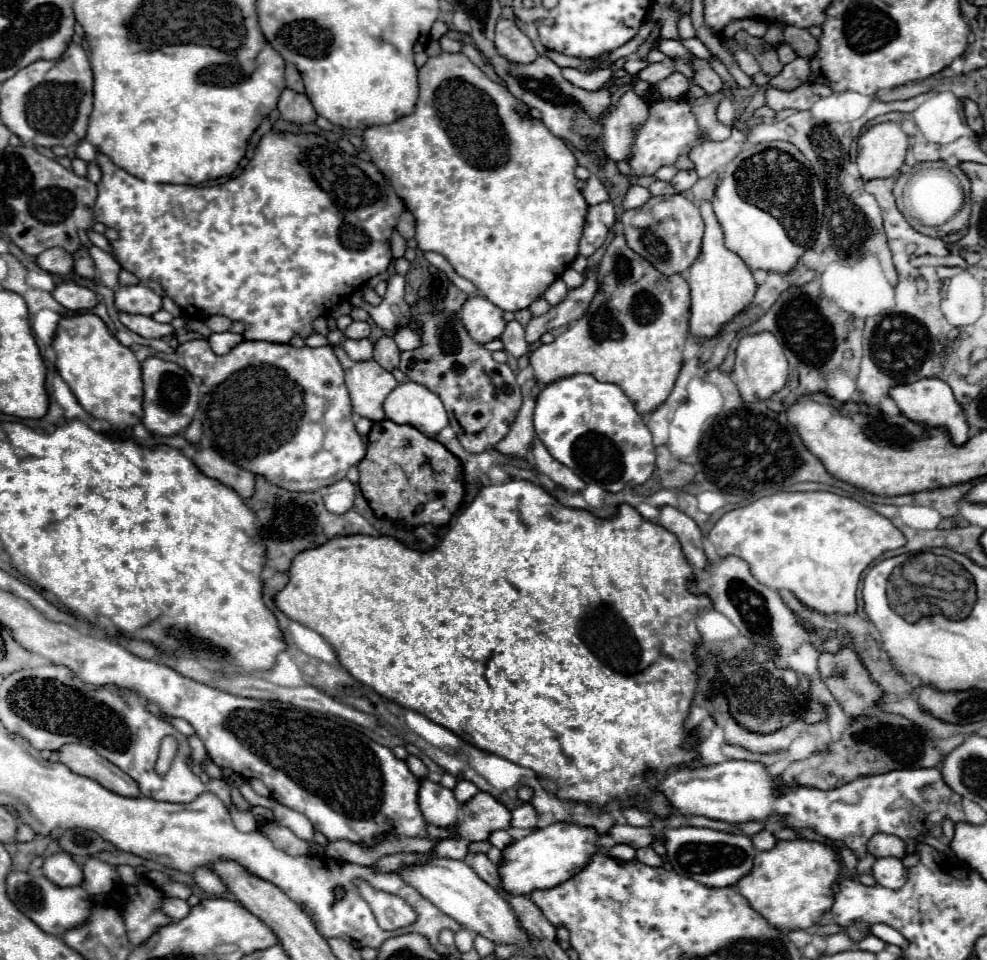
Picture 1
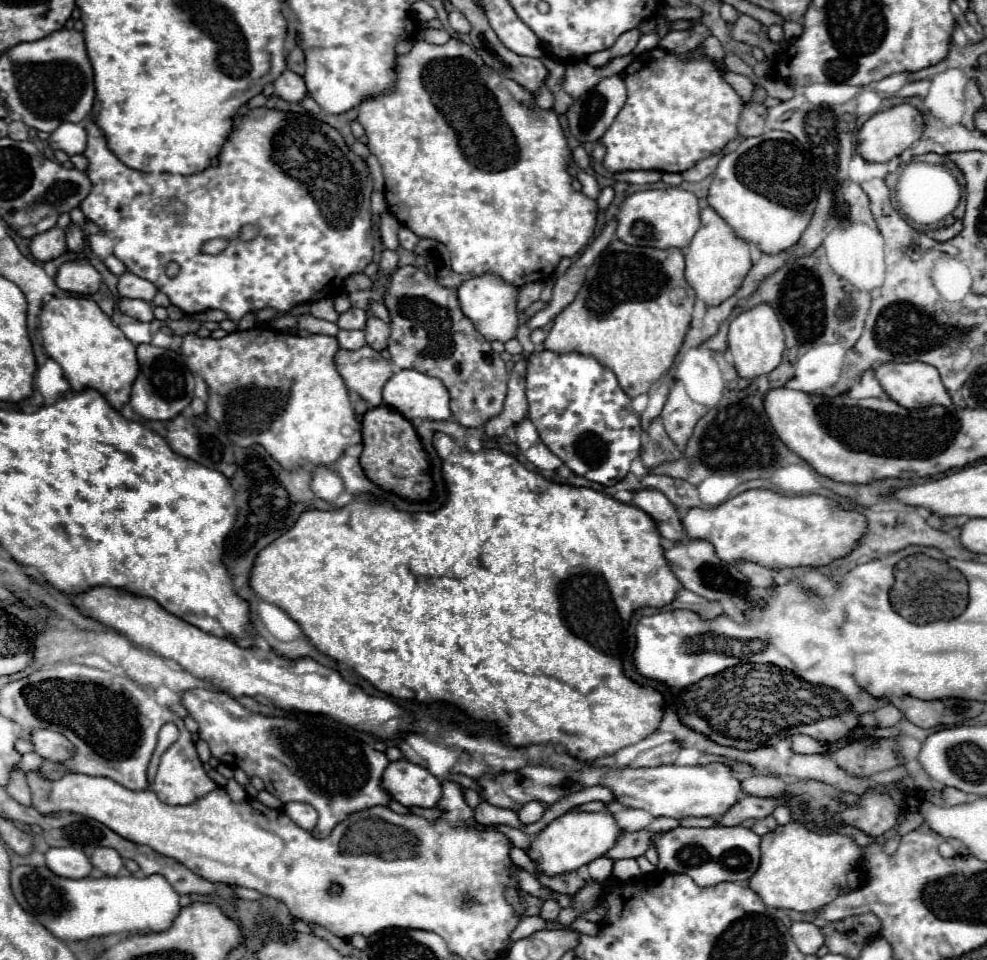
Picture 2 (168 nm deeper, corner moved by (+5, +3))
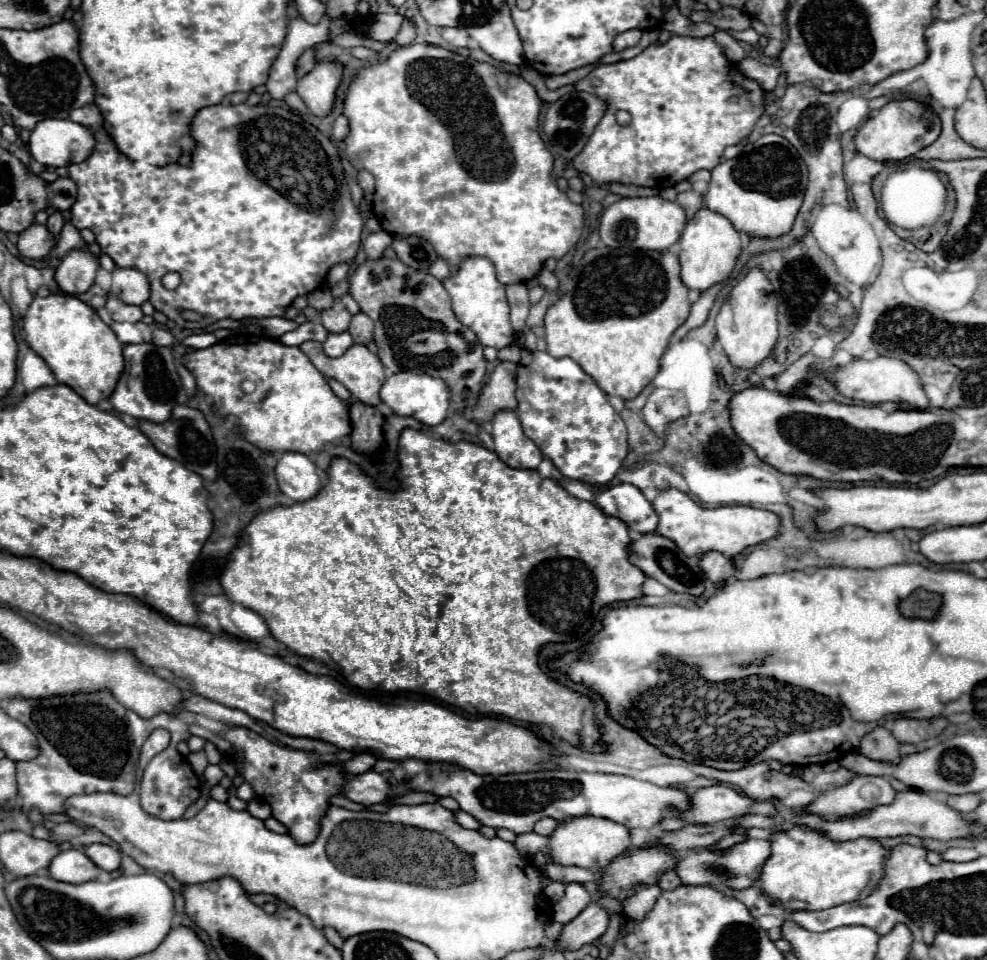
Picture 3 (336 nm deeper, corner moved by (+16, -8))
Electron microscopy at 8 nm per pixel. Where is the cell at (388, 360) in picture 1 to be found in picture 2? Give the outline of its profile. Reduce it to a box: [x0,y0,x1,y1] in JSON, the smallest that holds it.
[365,317,389,351]

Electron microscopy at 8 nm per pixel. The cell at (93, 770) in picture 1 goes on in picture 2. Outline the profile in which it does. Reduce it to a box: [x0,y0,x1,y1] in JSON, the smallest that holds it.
[31,729,75,763]

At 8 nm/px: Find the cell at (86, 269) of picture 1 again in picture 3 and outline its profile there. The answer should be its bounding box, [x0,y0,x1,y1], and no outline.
[46,212,64,236]

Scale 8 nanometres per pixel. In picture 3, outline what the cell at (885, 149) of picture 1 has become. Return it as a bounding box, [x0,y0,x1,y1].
[854,100,942,162]

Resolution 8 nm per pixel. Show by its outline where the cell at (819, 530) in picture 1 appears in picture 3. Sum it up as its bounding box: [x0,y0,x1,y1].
[654,488,780,558]

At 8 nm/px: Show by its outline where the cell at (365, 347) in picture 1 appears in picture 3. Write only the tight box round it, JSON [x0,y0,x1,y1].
[322,332,352,358]

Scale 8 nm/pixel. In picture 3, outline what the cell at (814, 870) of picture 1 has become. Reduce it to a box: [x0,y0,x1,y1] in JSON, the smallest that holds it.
[758,826,888,910]

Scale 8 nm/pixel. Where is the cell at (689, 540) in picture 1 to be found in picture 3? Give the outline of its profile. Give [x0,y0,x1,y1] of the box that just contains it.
[594,482,658,534]

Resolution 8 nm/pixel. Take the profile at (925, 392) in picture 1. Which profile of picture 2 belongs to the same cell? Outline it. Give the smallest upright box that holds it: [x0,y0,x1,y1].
[875,361,953,409]

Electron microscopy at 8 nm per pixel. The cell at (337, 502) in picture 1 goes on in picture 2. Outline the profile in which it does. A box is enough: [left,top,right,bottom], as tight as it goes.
[311,465,343,503]

